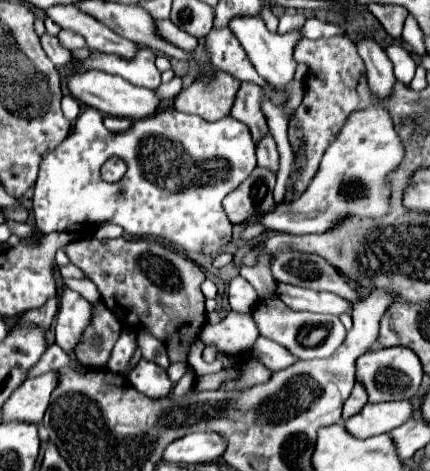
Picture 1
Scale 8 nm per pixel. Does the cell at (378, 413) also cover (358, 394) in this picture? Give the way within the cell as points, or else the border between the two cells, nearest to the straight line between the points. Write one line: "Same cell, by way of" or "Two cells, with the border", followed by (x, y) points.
Two cells, with the border (342, 421), (360, 412), (363, 406), (368, 403)

